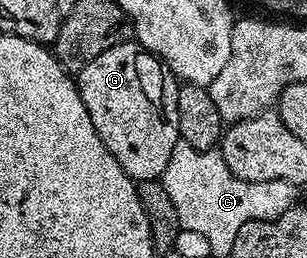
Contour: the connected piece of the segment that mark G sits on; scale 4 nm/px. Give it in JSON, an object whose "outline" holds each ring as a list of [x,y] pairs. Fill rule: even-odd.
{"outline":[[[127,41],[112,49],[104,49],[100,57],[88,61],[84,69],[77,72],[78,92],[84,101],[84,109],[88,109],[88,117],[92,117],[92,125],[96,125],[96,133],[100,141],[116,157],[120,169],[130,179],[161,180],[165,166],[171,160],[172,151],[180,138],[178,133],[178,88],[179,80],[171,77],[162,60],[147,51],[137,41]]]}

